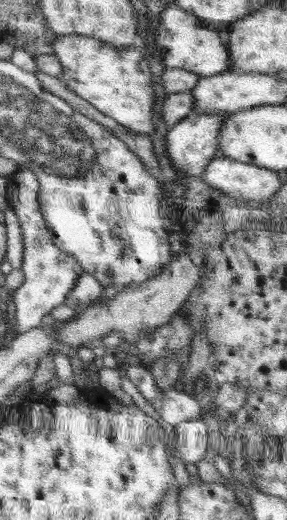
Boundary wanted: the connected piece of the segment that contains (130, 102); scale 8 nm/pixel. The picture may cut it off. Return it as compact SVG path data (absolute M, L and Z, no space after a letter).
M58 35L52 42L52 47L62 66L59 78L71 92L127 129L148 136L157 132L151 116L155 100L152 75L139 44L116 47L93 37Z

